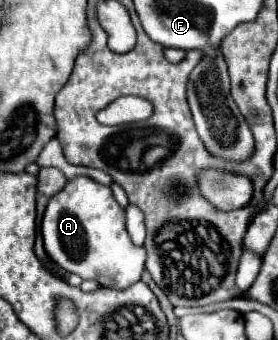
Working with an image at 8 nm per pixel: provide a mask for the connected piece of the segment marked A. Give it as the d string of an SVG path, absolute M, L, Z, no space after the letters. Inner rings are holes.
M76 176L56 192L42 218L42 236L48 256L64 270L80 278L98 280L100 286L128 288L140 280L144 270L146 250L132 244L126 232L124 208L112 196L112 190L88 176Z

